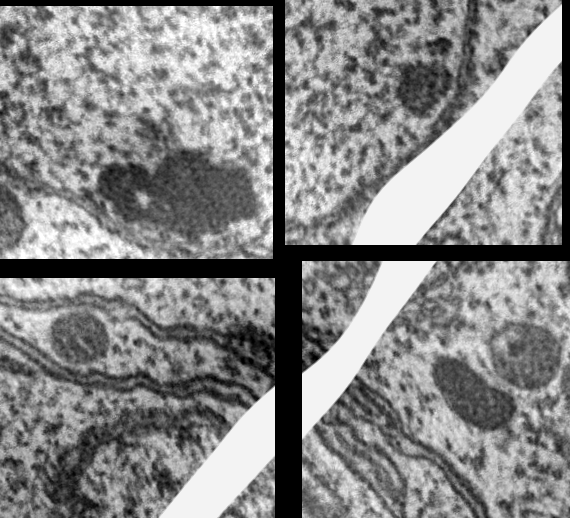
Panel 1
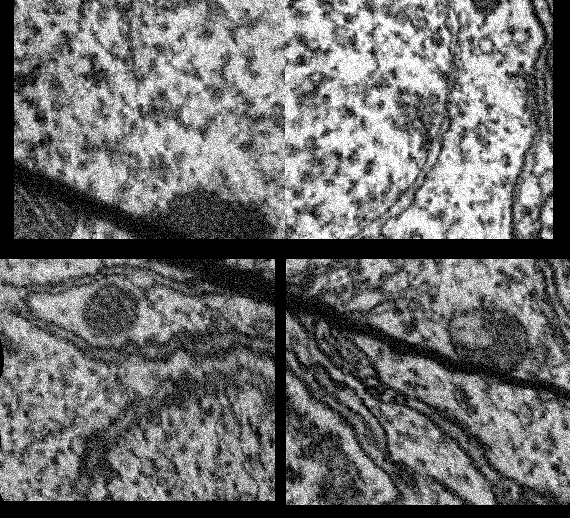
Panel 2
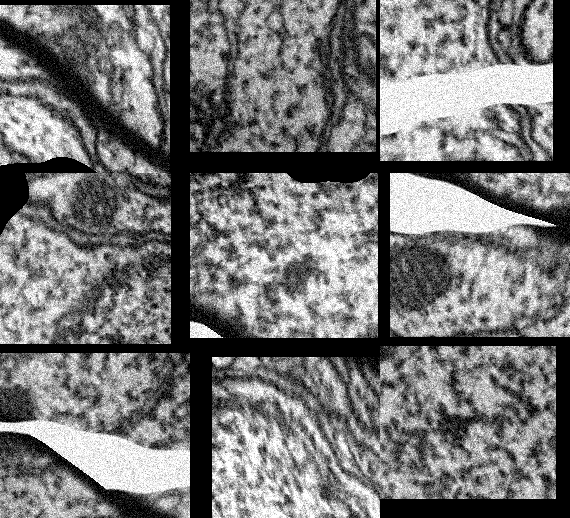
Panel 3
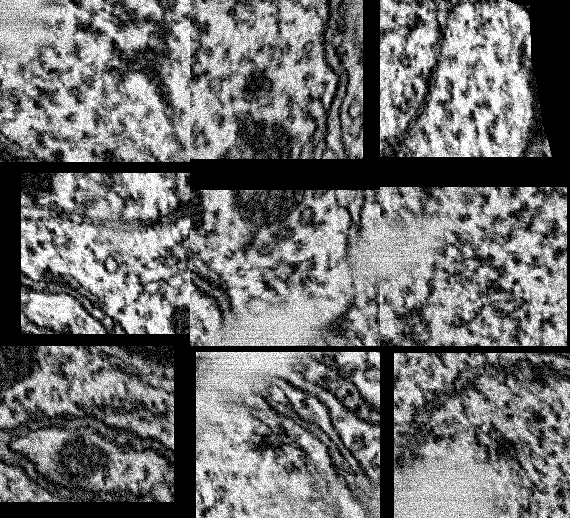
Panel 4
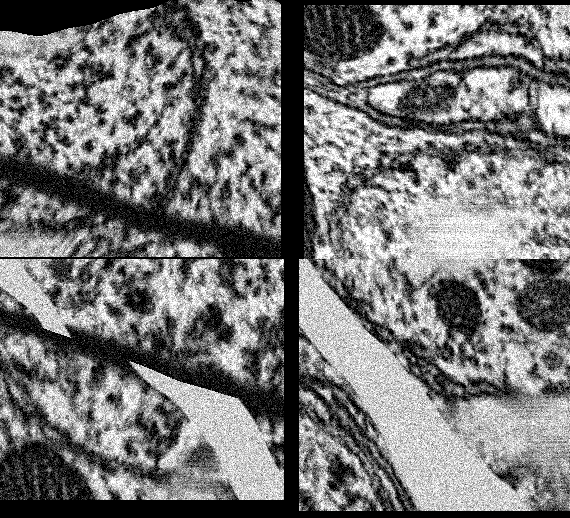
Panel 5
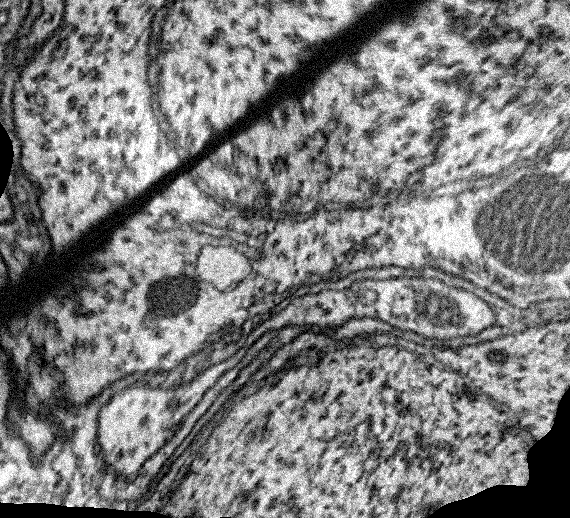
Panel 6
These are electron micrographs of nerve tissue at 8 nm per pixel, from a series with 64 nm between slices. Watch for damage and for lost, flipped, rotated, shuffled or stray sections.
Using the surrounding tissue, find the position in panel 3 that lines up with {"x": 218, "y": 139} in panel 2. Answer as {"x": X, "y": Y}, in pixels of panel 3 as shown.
{"x": 358, "y": 305}

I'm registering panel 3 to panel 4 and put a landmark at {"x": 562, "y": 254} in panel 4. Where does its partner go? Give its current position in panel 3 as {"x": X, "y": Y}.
{"x": 526, "y": 400}

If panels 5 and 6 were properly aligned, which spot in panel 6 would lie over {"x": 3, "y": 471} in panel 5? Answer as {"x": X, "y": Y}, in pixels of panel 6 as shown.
{"x": 569, "y": 208}

